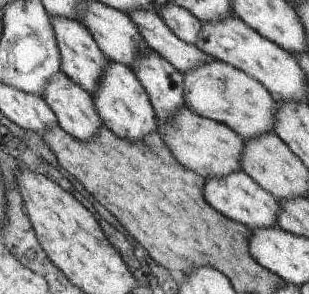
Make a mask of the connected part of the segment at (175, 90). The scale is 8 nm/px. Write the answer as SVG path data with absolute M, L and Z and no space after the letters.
M147 48L135 59L133 71L145 85L158 121L169 123L179 107L185 107L183 75L155 50Z

